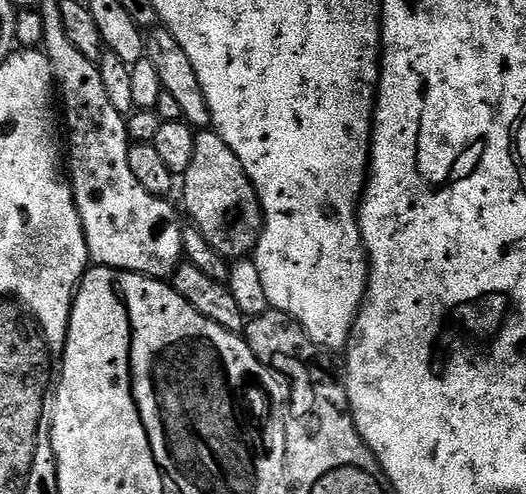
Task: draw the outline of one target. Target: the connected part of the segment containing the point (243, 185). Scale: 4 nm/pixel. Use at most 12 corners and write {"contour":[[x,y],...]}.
{"contour":[[196,135],[182,175],[191,225],[247,258],[264,212],[235,152]]}

